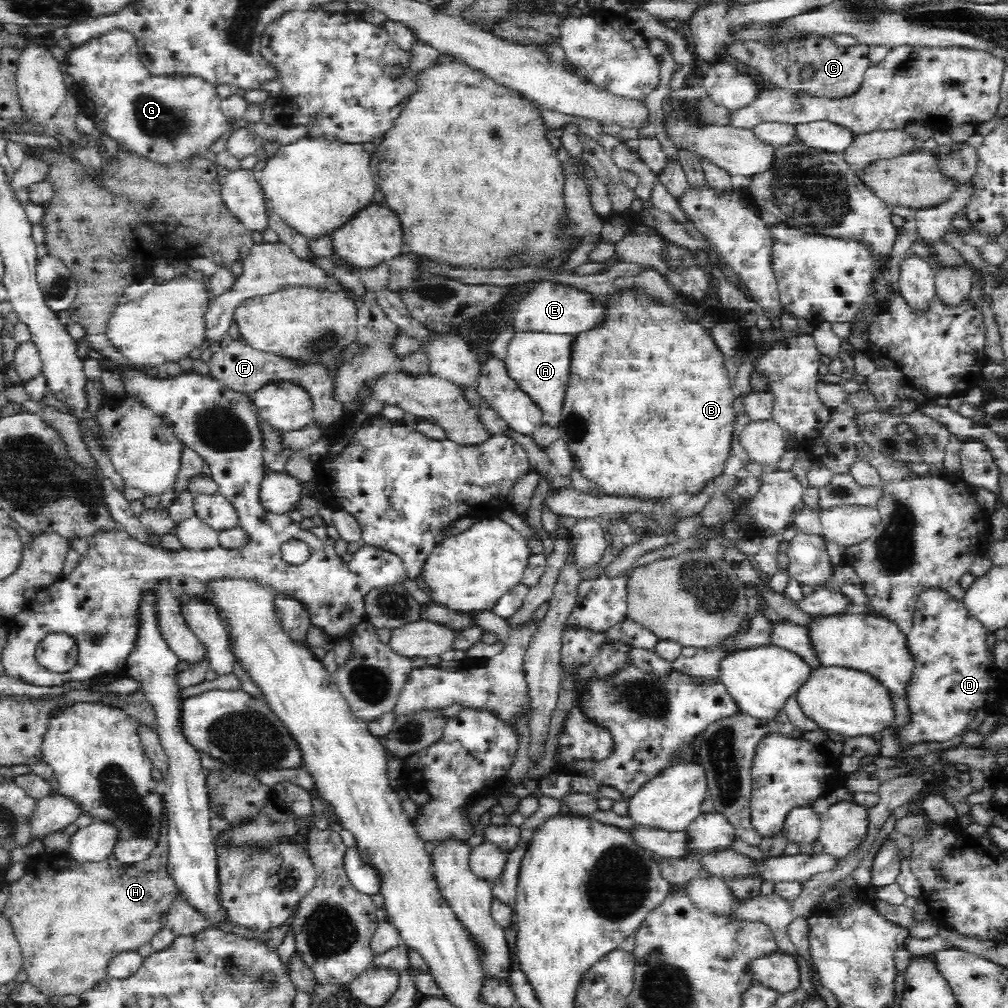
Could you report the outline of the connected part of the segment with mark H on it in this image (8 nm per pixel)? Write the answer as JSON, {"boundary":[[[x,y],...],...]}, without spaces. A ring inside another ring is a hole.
{"boundary":[[[164,806],[164,826],[162,826],[162,836],[160,836],[160,842],[158,846],[150,853],[150,856],[139,863],[130,865],[122,864],[118,862],[113,855],[101,860],[100,862],[91,862],[87,864],[68,864],[68,866],[51,866],[49,868],[42,868],[42,870],[36,870],[36,872],[30,872],[26,867],[24,870],[24,876],[16,882],[11,884],[10,896],[6,906],[1,912],[2,918],[8,920],[10,926],[12,926],[12,933],[17,938],[17,942],[20,944],[24,972],[28,974],[28,982],[34,984],[40,992],[47,996],[70,996],[70,994],[78,997],[82,997],[82,994],[88,993],[93,990],[104,978],[108,976],[108,964],[124,952],[138,951],[140,946],[151,943],[151,938],[154,937],[164,926],[167,926],[168,908],[172,902],[176,900],[176,896],[179,894],[179,890],[176,888],[173,878],[167,871],[167,858],[168,858],[168,812]]]}

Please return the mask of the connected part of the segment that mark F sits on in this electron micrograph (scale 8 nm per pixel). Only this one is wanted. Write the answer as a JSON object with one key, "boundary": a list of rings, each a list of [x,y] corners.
{"boundary":[[[239,335],[232,340],[226,348],[219,348],[219,351],[212,353],[209,363],[209,374],[218,379],[222,385],[234,391],[243,393],[255,393],[267,383],[278,381],[292,381],[296,385],[308,391],[313,402],[313,422],[318,428],[327,428],[342,418],[343,404],[333,398],[334,380],[333,375],[320,364],[308,364],[299,359],[286,358],[268,351],[258,351],[248,345],[246,339]]]}

